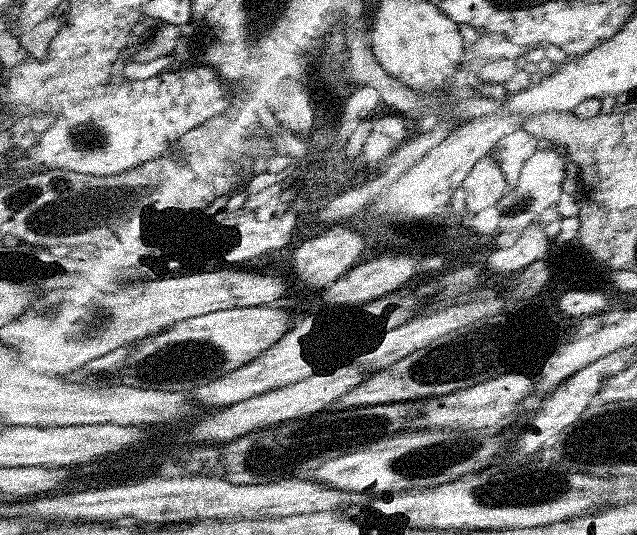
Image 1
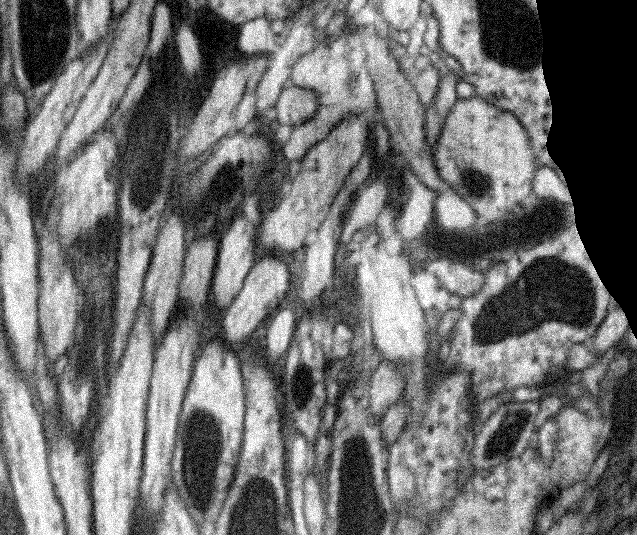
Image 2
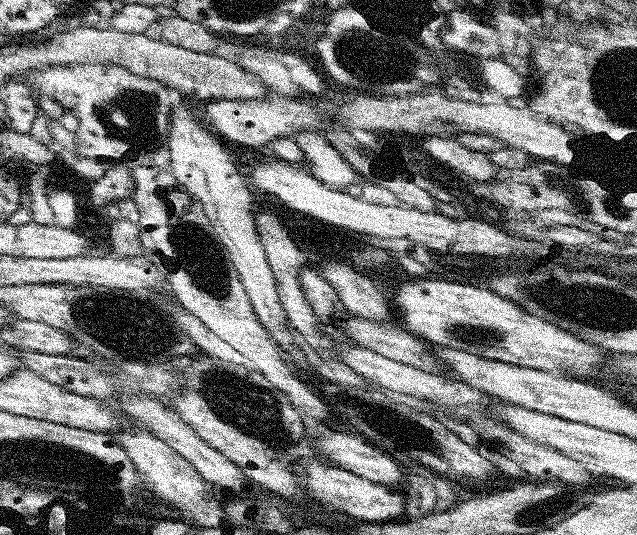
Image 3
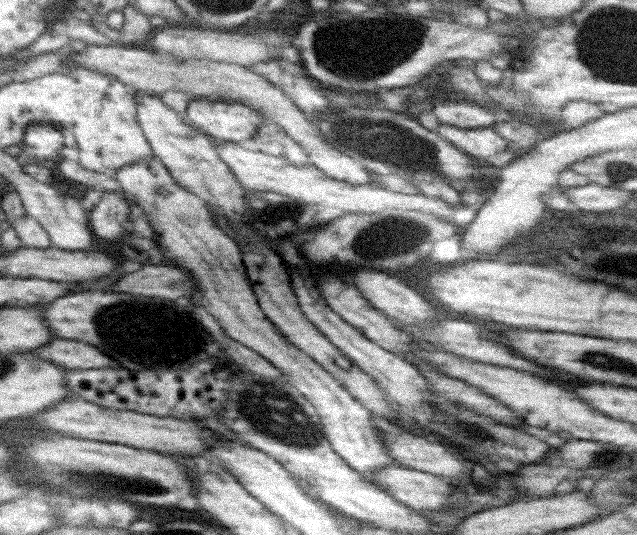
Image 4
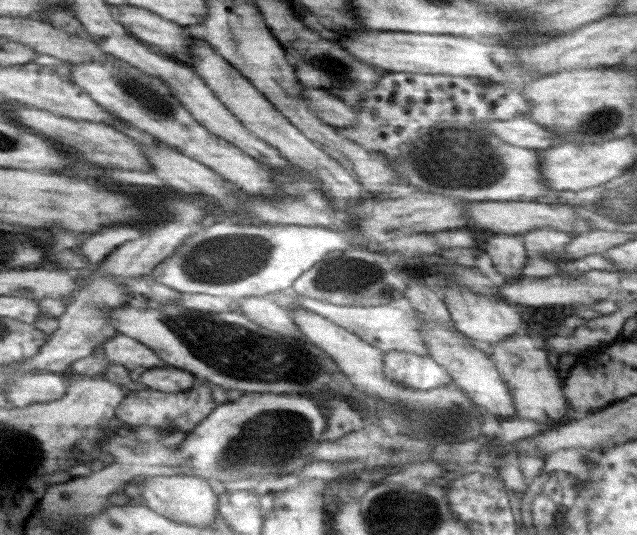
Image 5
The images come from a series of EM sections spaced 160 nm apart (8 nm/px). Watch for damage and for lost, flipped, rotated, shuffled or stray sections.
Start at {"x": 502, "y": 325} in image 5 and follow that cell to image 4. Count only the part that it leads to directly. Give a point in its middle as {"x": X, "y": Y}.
{"x": 184, "y": 226}

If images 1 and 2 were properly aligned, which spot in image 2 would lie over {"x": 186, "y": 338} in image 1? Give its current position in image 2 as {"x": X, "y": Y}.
{"x": 221, "y": 426}

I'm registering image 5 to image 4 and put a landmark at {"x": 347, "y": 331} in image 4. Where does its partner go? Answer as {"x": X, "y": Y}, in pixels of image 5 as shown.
{"x": 271, "y": 164}

